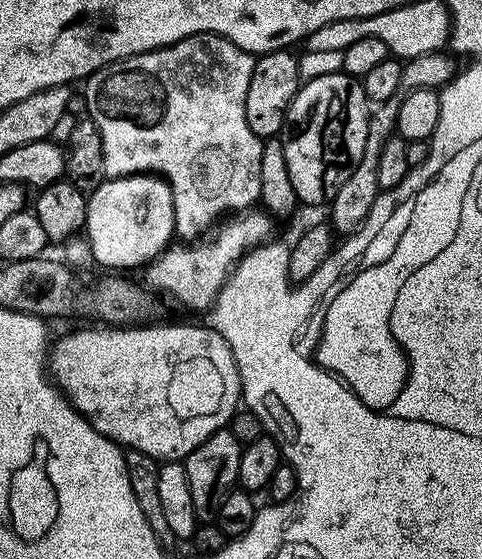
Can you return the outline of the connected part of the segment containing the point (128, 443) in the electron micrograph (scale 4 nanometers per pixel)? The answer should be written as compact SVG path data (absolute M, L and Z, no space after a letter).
M158 323L150 324L148 327L97 327L101 329L77 329L74 333L69 333L66 337L61 337L52 342L51 352L47 362L47 372L54 385L65 394L68 401L73 404L80 413L84 415L86 419L91 423L91 427L95 427L95 431L99 431L107 439L117 442L118 445L124 447L126 450L133 450L135 452L142 452L144 455L151 456L158 463L164 463L167 461L179 461L184 462L187 455L191 455L191 451L195 451L195 447L199 447L199 443L203 443L207 439L211 439L211 435L215 435L219 430L226 428L232 422L234 413L238 412L239 402L242 400L241 396L241 376L237 370L237 364L235 359L231 355L231 347L227 347L227 343L223 339L223 335L218 333L216 329L212 327L206 327L201 325L157 325Z

